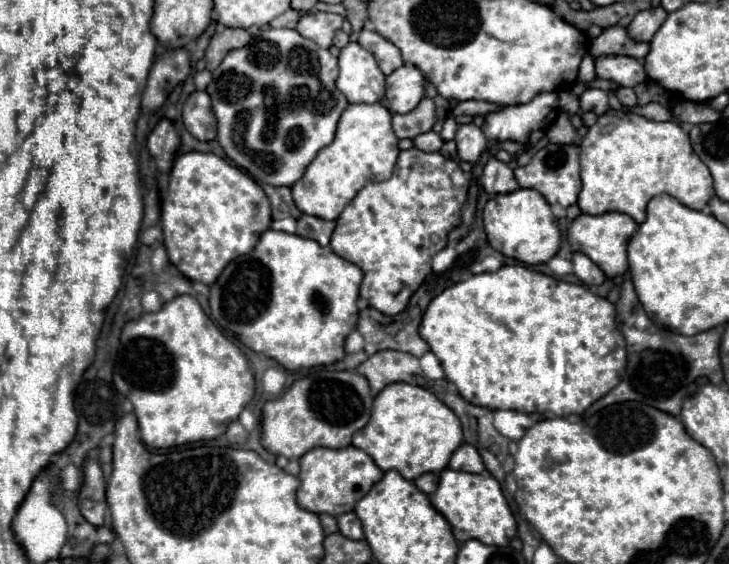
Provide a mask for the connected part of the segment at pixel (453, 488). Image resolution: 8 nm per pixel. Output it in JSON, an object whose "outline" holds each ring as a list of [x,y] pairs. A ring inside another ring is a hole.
{"outline":[[[446,468],[440,474],[440,484],[434,494],[430,494],[434,508],[450,522],[452,532],[458,542],[480,540],[486,546],[508,546],[516,536],[516,520],[508,508],[498,480],[492,474],[470,474]]]}

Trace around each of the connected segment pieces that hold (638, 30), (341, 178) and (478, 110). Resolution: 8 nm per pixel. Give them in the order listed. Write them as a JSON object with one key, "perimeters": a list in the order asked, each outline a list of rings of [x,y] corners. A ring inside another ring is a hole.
{"perimeters":[[[[662,6],[642,10],[634,16],[634,20],[628,24],[626,30],[628,30],[628,34],[632,34],[632,38],[636,38],[636,42],[650,42],[652,36],[656,34],[656,30],[666,20],[666,16],[668,16],[668,12]]],[[[380,102],[350,104],[340,116],[334,142],[316,154],[304,176],[292,186],[292,196],[298,210],[324,220],[336,220],[358,190],[374,180],[388,180],[400,154],[398,138],[390,120],[392,114]]],[[[464,101],[459,102],[457,106],[451,110],[451,114],[454,116],[468,115],[468,116],[477,116],[477,115],[486,115],[491,111],[496,111],[504,106],[483,102],[483,101]]]]}

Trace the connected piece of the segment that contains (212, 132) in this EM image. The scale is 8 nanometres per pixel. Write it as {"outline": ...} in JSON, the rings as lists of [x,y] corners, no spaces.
{"outline":[[[192,92],[182,108],[182,120],[186,130],[198,140],[216,138],[216,118],[210,108],[210,96],[206,92]]]}

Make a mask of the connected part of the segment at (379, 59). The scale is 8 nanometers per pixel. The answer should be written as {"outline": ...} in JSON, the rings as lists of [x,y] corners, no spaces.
{"outline":[[[364,28],[364,30],[360,32],[360,36],[358,36],[358,44],[364,46],[368,52],[374,54],[376,64],[378,64],[378,68],[380,68],[384,74],[390,74],[392,70],[396,70],[396,68],[400,68],[400,66],[404,64],[400,50],[398,50],[392,42],[388,42],[388,40],[382,38],[380,34],[376,34],[374,30]]]}

